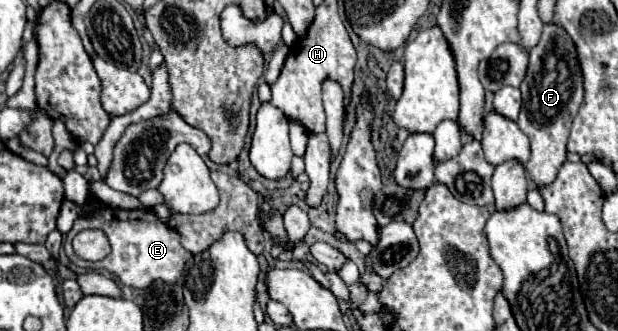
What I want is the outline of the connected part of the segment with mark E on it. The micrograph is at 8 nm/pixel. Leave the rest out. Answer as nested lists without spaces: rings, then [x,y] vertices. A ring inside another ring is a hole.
[[[101,208],[93,218],[77,218],[73,230],[65,236],[63,248],[67,258],[81,268],[105,268],[113,274],[119,276],[119,280],[127,286],[133,288],[147,288],[153,280],[163,280],[169,284],[175,284],[177,278],[181,276],[181,270],[185,268],[187,258],[191,256],[181,244],[179,244],[179,234],[171,230],[169,226],[161,224],[153,212],[149,210],[117,210],[117,208]],[[87,228],[99,228],[107,234],[109,244],[111,244],[111,254],[99,262],[87,262],[87,260],[77,260],[71,240],[75,234]]]

